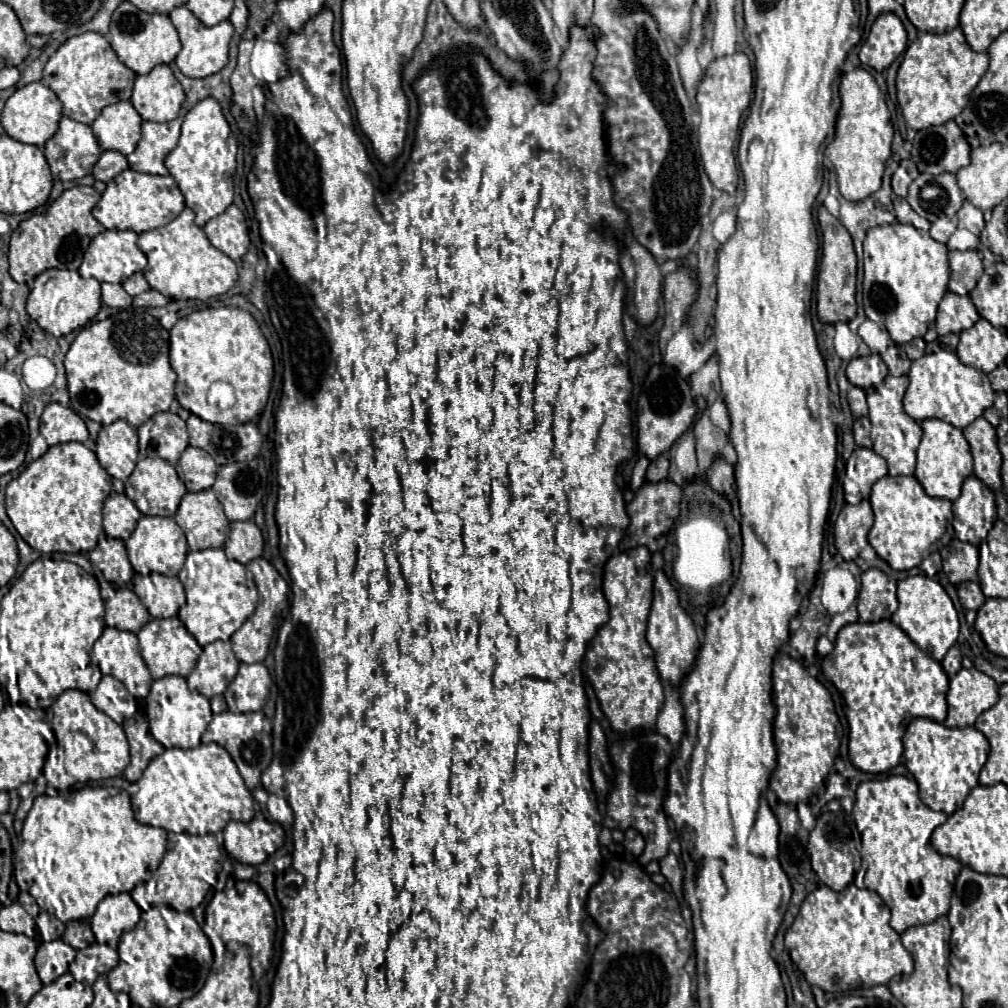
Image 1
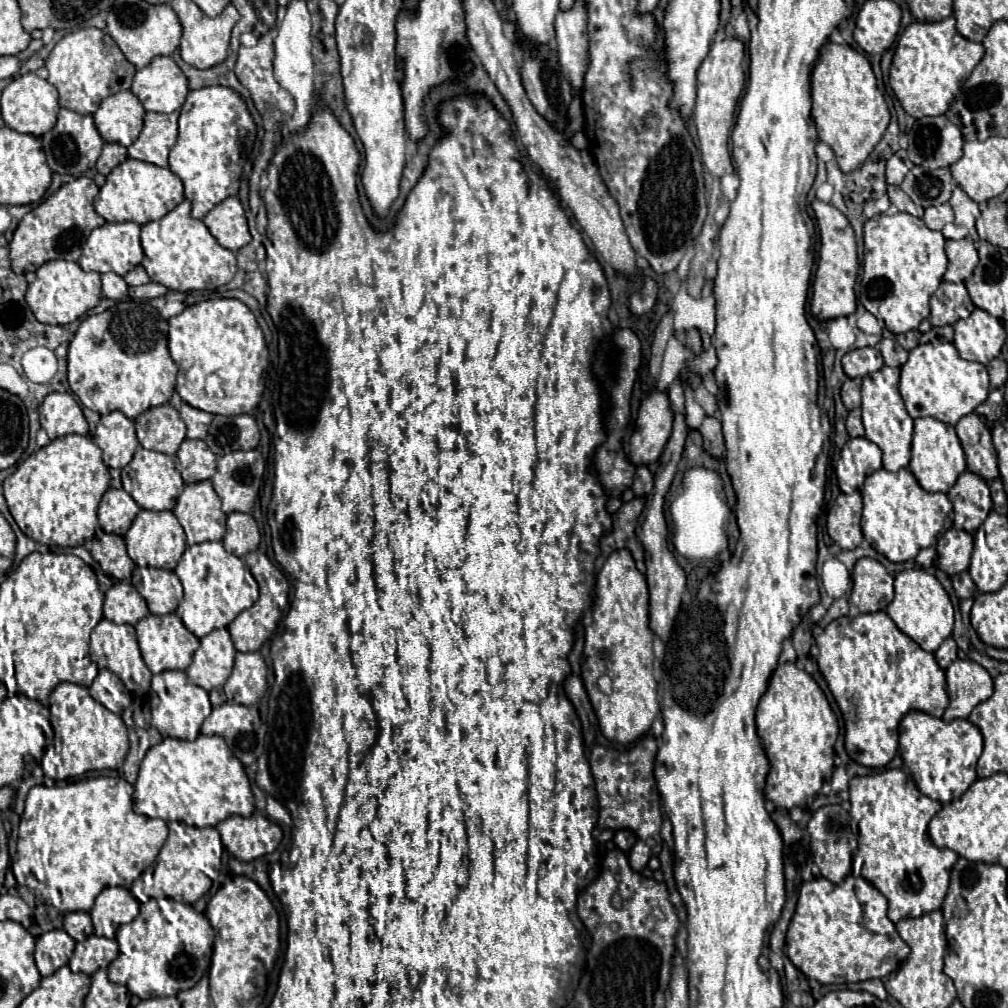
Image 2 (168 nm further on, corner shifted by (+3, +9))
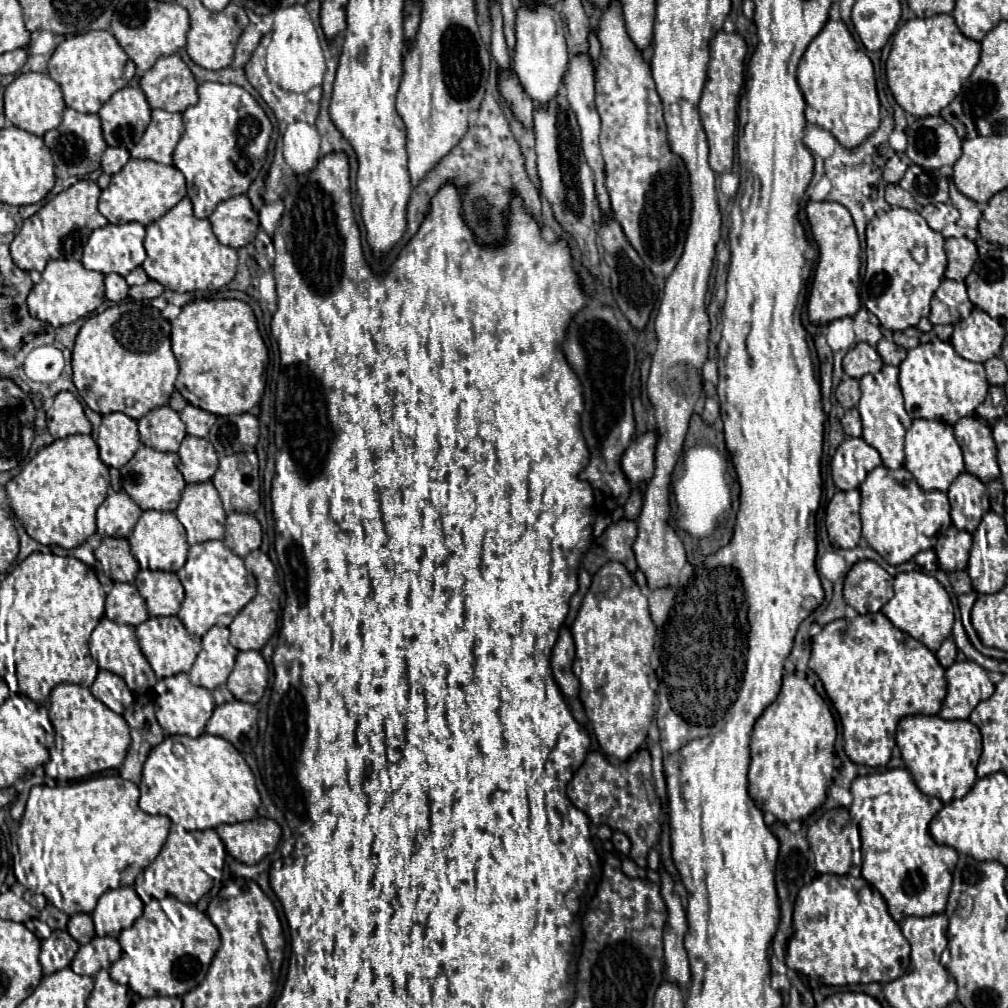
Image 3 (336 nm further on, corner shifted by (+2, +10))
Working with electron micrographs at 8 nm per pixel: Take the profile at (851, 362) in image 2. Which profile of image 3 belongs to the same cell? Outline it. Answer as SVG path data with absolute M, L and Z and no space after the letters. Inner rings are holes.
M857 343L845 357L843 357L843 369L849 377L861 379L867 373L875 373L883 367L883 361L879 353L867 345L867 343Z

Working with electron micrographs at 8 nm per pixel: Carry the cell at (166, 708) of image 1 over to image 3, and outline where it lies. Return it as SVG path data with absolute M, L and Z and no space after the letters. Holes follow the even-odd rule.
M177 673L165 679L159 679L155 685L157 701L155 701L155 715L159 725L163 727L165 735L189 735L199 737L205 731L205 723L213 715L215 703L211 697L211 691L205 687L191 685L187 673Z

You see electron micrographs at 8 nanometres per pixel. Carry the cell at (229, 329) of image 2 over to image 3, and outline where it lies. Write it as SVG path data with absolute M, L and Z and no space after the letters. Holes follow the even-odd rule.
M203 299L183 305L179 317L171 321L171 347L179 361L179 377L175 389L187 403L201 407L213 415L247 413L259 405L265 389L263 374L267 363L267 347L257 329L251 307L237 299Z

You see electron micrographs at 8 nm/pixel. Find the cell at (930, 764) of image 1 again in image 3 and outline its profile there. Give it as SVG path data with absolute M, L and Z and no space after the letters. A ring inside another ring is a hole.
M907 715L897 725L897 745L917 787L949 803L961 799L975 785L975 767L981 757L981 733L971 721L945 721L939 715Z

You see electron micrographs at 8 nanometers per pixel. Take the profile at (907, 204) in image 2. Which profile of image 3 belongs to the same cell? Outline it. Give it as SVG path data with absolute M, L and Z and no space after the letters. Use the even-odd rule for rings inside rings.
M897 183L887 185L887 189L885 189L885 199L887 199L887 203L893 205L893 207L903 207L903 209L911 209L911 211L921 211L921 205L915 203L913 195L907 193L907 191L903 191Z

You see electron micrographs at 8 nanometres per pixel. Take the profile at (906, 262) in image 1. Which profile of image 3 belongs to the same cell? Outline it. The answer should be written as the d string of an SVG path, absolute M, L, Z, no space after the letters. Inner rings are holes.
M893 207L885 215L875 217L867 225L867 269L863 277L863 305L875 313L881 321L881 327L891 331L903 331L907 327L915 327L921 317L929 317L929 303L943 281L943 273L947 267L947 257L943 249L945 237L933 231L927 221L909 209Z

